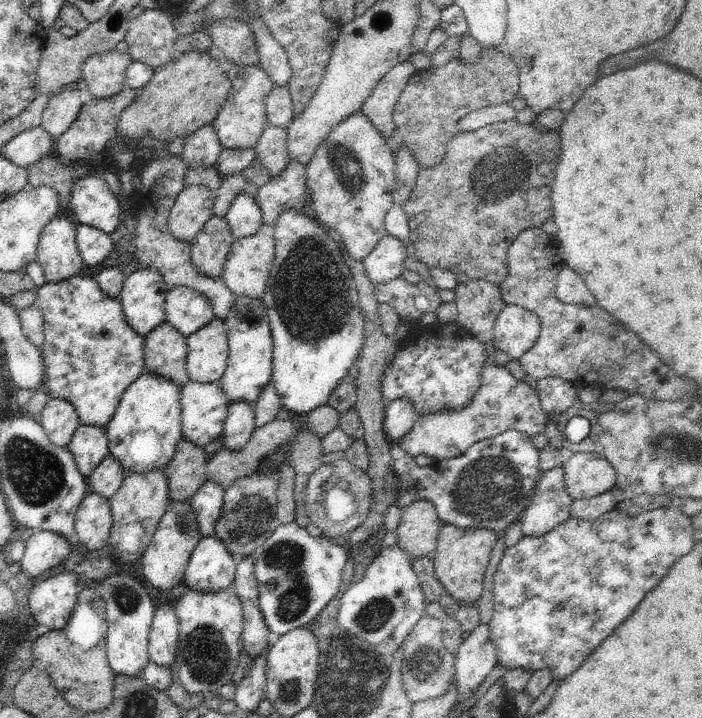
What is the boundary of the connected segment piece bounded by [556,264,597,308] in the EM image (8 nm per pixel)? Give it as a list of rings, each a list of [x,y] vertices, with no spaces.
[[[561,264],[560,274],[556,283],[557,297],[568,304],[594,308],[597,306],[596,298],[588,290],[588,286],[579,274],[571,268]]]

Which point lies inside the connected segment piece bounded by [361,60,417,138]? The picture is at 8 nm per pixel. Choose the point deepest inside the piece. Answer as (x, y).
(378, 107)

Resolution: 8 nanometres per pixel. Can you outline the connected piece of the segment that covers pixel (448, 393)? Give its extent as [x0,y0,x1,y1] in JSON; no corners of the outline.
[380,320,489,416]

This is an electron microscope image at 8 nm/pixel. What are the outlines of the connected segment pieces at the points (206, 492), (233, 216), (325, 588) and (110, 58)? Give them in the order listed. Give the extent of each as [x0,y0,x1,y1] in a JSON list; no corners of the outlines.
[[191,481,224,538],[225,193,264,240],[255,521,349,650],[82,49,132,100]]

